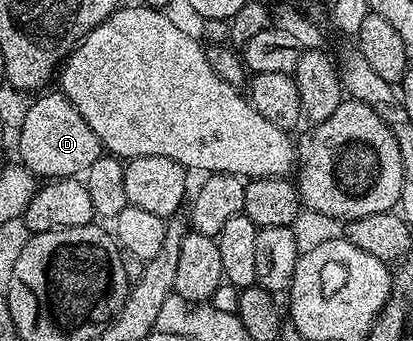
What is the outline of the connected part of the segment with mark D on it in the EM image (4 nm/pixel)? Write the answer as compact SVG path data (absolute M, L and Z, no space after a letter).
M54 90L54 92L50 92L50 93L49 92L50 91L47 91L45 94L42 94L42 95L47 94L47 96L42 96L39 98L39 100L32 101L30 104L30 109L28 109L27 112L24 113L22 116L22 125L20 125L18 128L18 156L17 156L17 159L20 161L21 164L24 165L24 167L26 167L26 169L28 171L34 173L35 177L38 177L38 178L78 178L78 177L81 177L88 170L88 166L92 166L92 162L96 162L96 158L98 156L103 155L104 149L103 149L102 143L99 142L98 139L96 138L96 134L92 130L92 126L88 126L88 122L84 122L84 118L80 118L80 114L76 110L76 106L72 106L72 102L70 101L70 99L68 99L67 96L63 96L61 91L58 91L58 90Z

